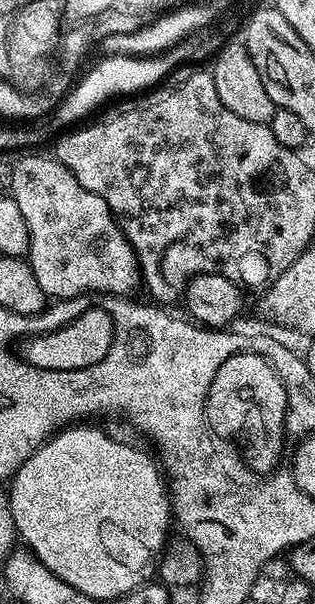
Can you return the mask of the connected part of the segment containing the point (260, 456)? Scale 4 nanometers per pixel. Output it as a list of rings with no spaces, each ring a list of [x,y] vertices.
[[[238,352],[219,367],[207,395],[207,427],[220,441],[240,436],[247,443],[247,456],[257,471],[270,473],[280,463],[279,455],[283,452],[283,444],[285,445],[286,422],[287,391],[283,379],[264,356],[252,352]]]

